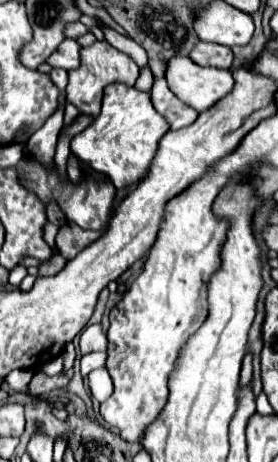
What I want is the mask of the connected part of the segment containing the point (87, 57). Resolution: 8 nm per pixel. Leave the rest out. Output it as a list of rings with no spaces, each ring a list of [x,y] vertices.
[[[95,42],[89,48],[81,48],[81,66],[75,70],[69,70],[69,84],[65,88],[67,92],[67,102],[73,102],[79,110],[83,110],[83,114],[95,116],[97,110],[101,110],[101,98],[103,98],[103,88],[111,82],[123,82],[127,86],[133,86],[135,80],[139,76],[139,68],[137,64],[123,52],[119,52],[117,48],[113,48],[111,44],[103,42]]]

